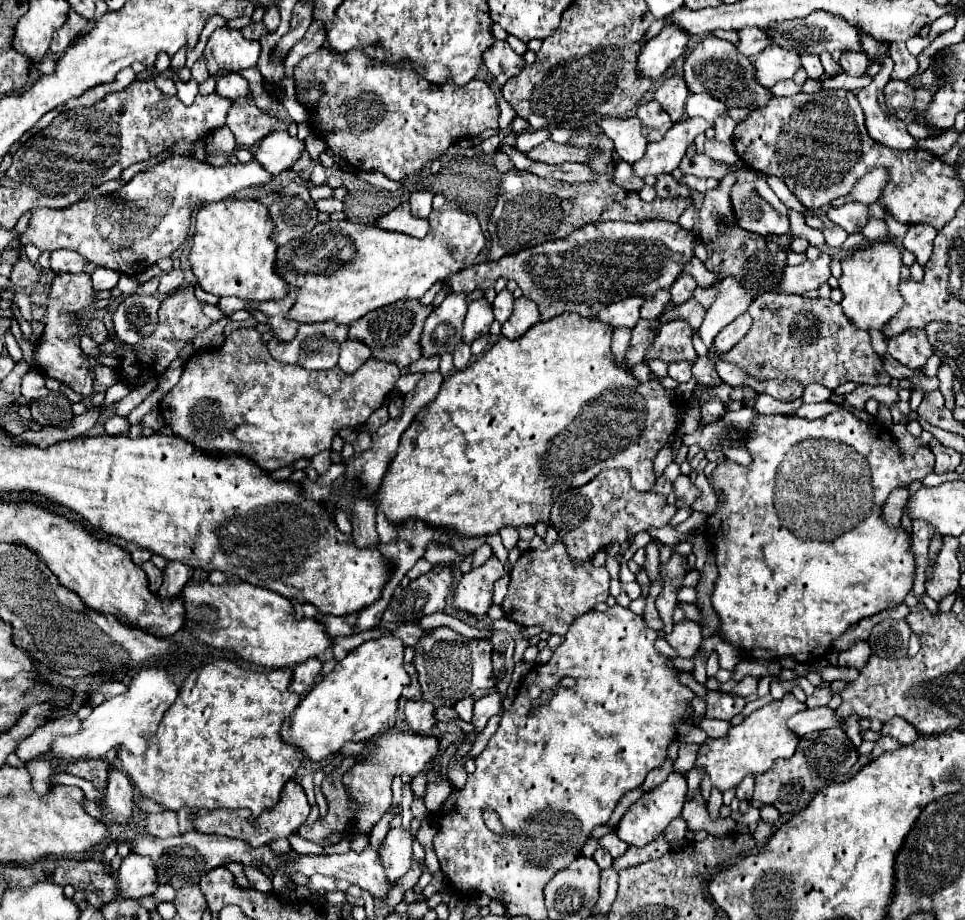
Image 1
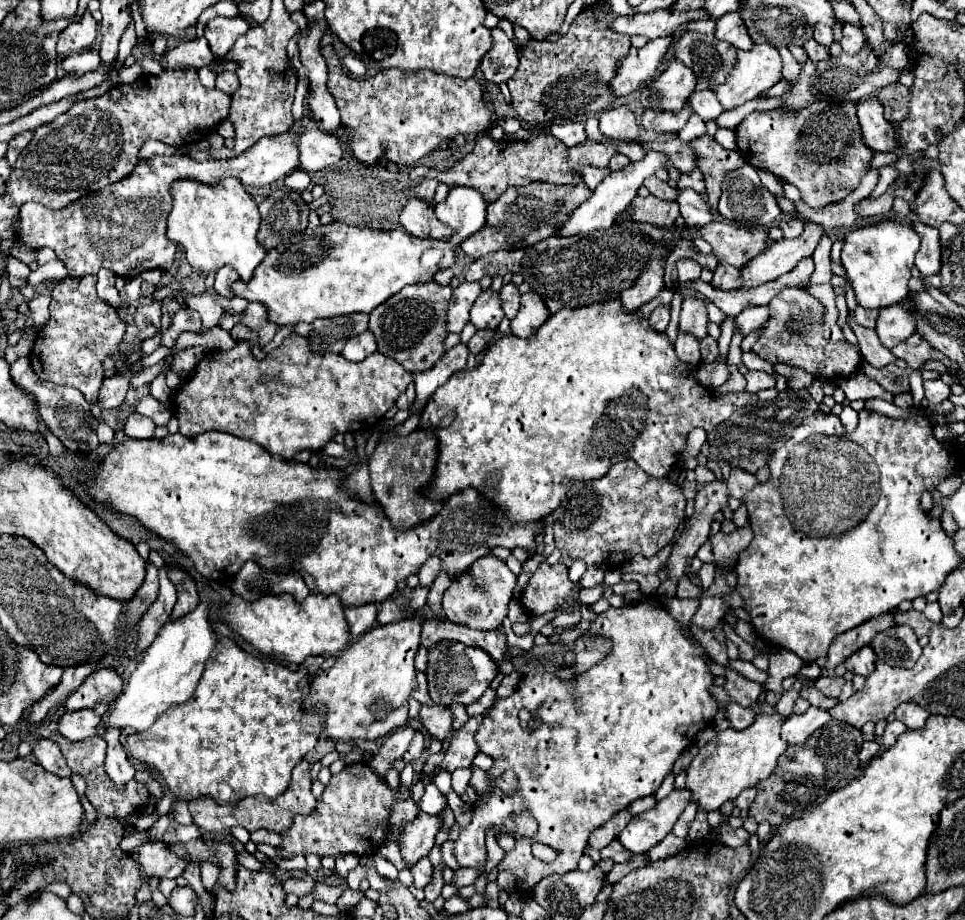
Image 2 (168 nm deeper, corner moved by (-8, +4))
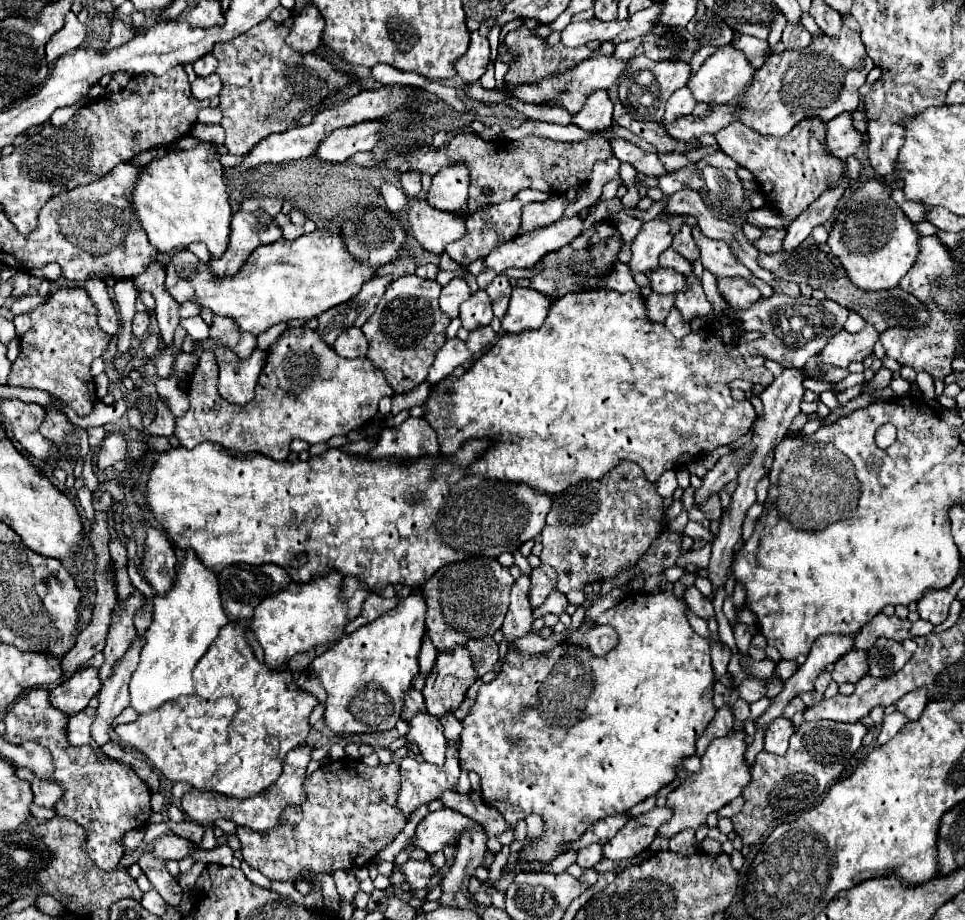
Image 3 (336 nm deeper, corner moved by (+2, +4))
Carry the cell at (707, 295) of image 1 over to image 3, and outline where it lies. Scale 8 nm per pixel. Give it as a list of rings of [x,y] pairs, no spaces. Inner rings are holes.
[[[739,276],[719,280],[719,292],[727,300],[727,304],[735,310],[745,310],[761,298],[761,292],[751,282]]]

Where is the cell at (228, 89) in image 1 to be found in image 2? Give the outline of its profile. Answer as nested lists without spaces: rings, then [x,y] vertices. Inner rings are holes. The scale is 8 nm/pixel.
[[[223,72],[217,76],[217,88],[225,94],[233,94],[237,90],[237,74],[235,72]]]

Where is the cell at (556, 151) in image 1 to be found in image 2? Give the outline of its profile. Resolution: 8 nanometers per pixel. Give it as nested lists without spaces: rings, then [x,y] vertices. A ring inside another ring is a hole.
[[[483,136],[471,154],[467,154],[461,162],[457,162],[453,168],[441,172],[437,176],[439,182],[453,184],[453,186],[473,186],[477,188],[487,202],[493,202],[499,198],[509,186],[527,186],[529,182],[541,180],[551,184],[577,184],[581,182],[579,176],[571,174],[575,168],[593,164],[593,166],[607,166],[611,156],[615,154],[613,144],[601,144],[593,140],[585,140],[579,146],[567,148],[561,140],[555,136],[539,136],[525,142],[513,142],[513,140],[501,140],[495,142],[491,136]]]

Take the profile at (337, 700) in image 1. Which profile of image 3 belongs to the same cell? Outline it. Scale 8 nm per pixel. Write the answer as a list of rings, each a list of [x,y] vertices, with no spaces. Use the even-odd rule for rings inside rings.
[[[417,588],[407,598],[399,598],[395,610],[341,636],[339,642],[311,662],[311,674],[317,676],[327,690],[325,722],[335,734],[363,734],[395,728],[403,710],[403,696],[419,672],[417,658],[425,636],[425,612],[425,598]]]

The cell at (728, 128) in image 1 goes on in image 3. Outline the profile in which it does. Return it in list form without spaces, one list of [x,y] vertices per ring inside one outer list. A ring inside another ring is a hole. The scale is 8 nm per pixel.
[[[725,44],[723,48],[717,48],[715,54],[711,54],[701,68],[689,78],[687,86],[693,92],[693,98],[697,102],[705,102],[705,104],[727,104],[731,102],[739,92],[743,92],[749,84],[751,84],[751,76],[753,76],[755,68],[749,64],[749,60],[745,58],[745,54],[737,48],[733,48],[731,44]]]

